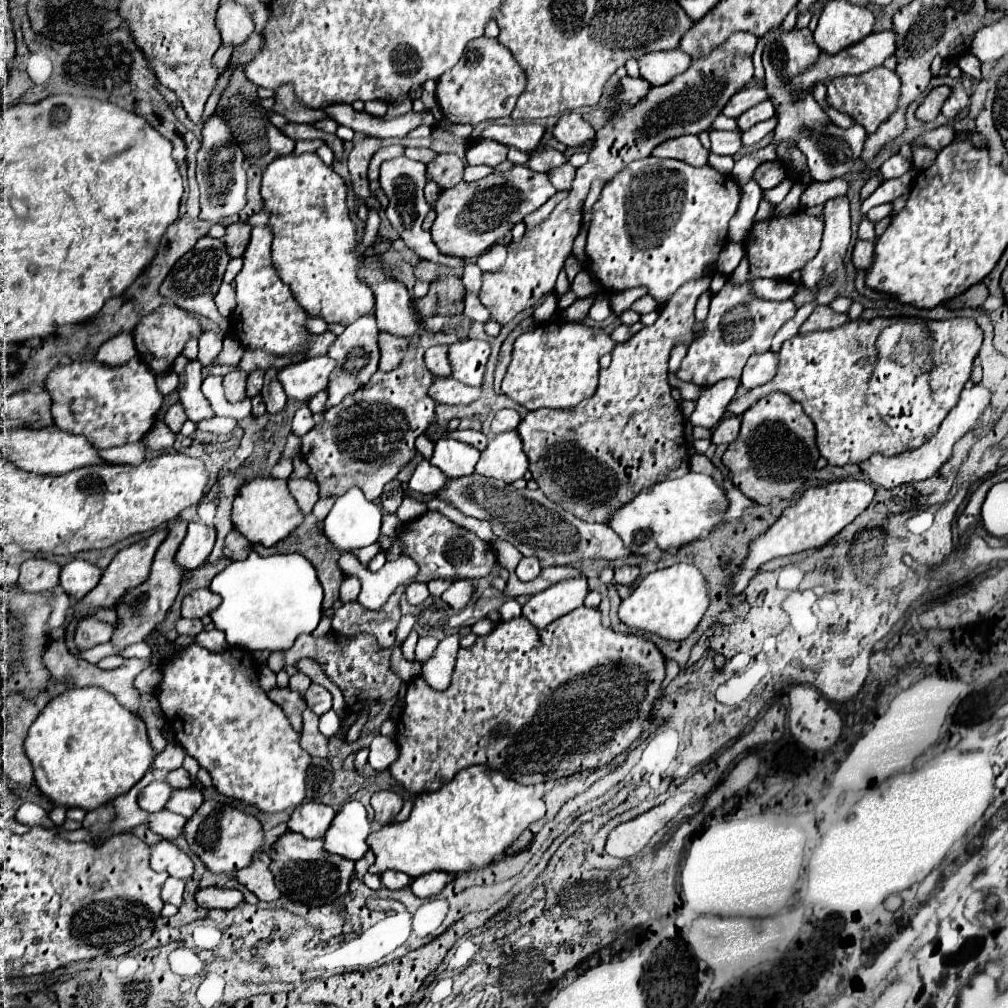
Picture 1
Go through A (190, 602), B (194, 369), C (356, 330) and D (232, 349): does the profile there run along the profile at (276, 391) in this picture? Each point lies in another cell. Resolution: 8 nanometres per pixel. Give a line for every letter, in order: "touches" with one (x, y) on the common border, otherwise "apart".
A: apart
B: apart
C: apart
D: apart

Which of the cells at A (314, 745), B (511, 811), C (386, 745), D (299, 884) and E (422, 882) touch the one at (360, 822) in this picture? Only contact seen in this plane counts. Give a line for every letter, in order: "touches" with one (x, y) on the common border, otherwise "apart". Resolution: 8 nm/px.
A: apart
B: touches (366, 839)
C: apart
D: touches (334, 853)
E: apart

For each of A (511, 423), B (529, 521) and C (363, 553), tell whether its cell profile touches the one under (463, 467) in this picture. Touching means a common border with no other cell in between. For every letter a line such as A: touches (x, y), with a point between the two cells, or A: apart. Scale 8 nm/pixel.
A: apart
B: touches (461, 476)
C: apart

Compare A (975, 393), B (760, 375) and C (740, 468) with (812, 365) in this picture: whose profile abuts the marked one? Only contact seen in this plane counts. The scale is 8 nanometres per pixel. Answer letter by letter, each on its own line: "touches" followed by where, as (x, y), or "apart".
A: touches (868, 457)
B: touches (770, 379)
C: touches (802, 410)

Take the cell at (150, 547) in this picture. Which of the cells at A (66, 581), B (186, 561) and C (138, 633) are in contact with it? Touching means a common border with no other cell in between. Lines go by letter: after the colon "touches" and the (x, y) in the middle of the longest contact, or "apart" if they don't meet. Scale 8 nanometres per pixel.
A: touches (92, 589)
B: apart
C: touches (123, 594)

